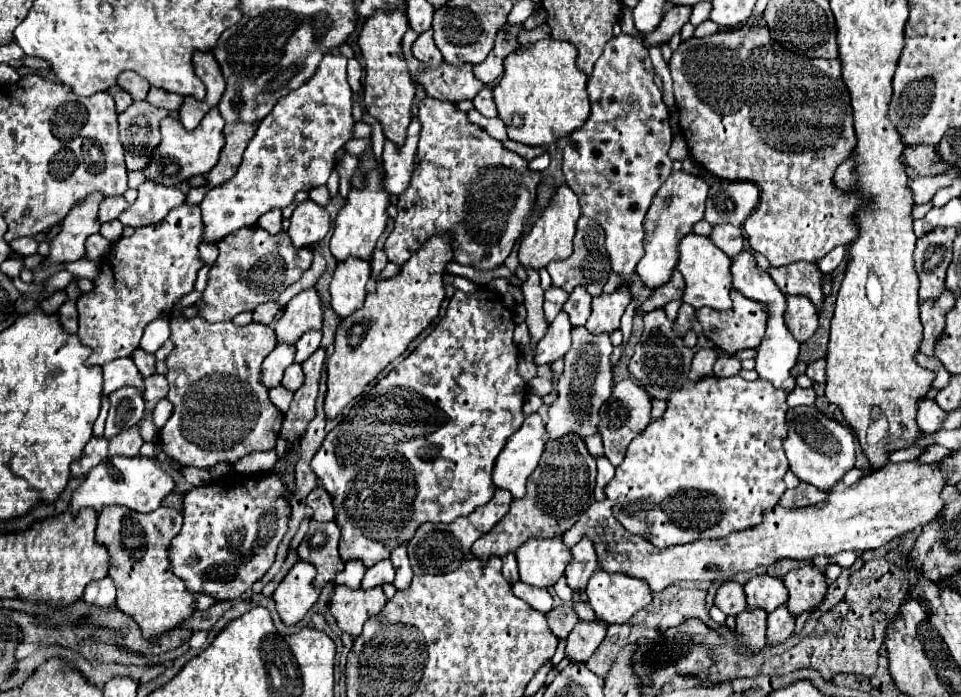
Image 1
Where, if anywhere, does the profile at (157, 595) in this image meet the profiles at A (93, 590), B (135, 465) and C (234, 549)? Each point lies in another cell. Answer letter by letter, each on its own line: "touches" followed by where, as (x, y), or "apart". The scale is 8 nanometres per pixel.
A: touches (115, 588)
B: touches (130, 509)
C: touches (170, 558)

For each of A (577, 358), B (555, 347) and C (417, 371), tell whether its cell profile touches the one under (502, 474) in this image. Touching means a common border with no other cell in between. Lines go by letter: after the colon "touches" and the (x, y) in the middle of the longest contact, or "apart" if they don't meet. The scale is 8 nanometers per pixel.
A: touches (545, 431)
B: apart
C: touches (501, 451)

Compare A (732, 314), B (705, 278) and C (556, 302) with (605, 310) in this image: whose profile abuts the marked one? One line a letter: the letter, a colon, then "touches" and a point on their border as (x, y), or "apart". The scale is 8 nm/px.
A: apart
B: apart
C: apart

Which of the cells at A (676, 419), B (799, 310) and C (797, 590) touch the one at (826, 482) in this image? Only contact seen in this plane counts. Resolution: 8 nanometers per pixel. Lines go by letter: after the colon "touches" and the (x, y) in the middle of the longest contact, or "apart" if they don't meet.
A: touches (785, 439)
B: apart
C: apart

